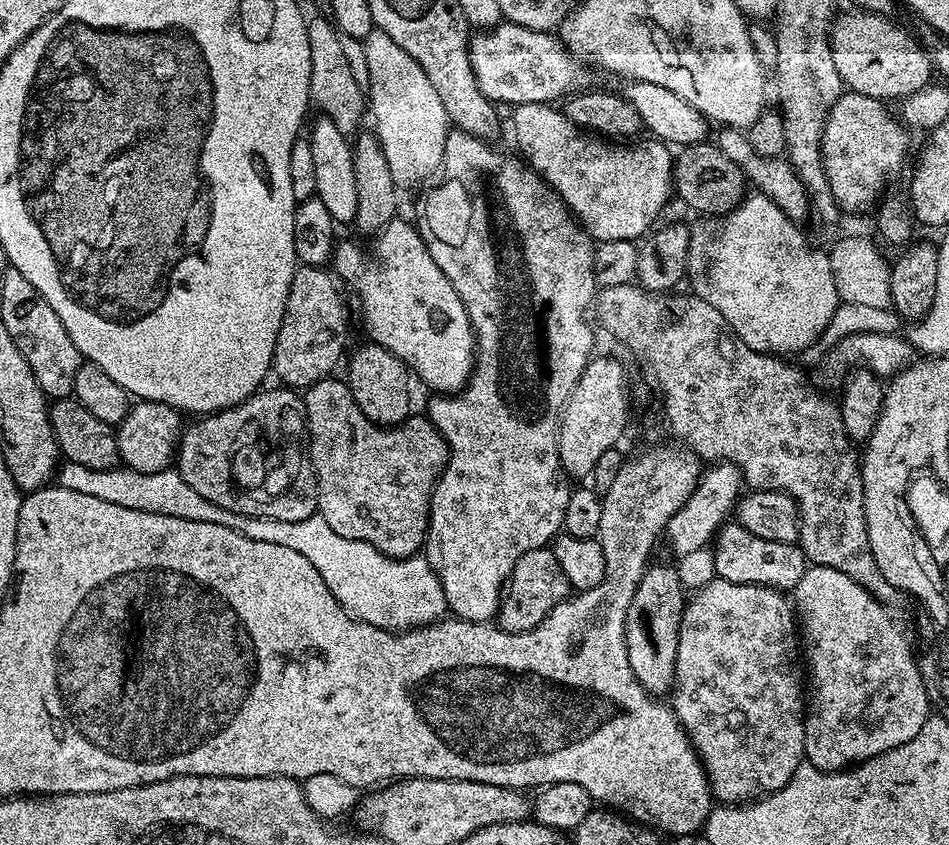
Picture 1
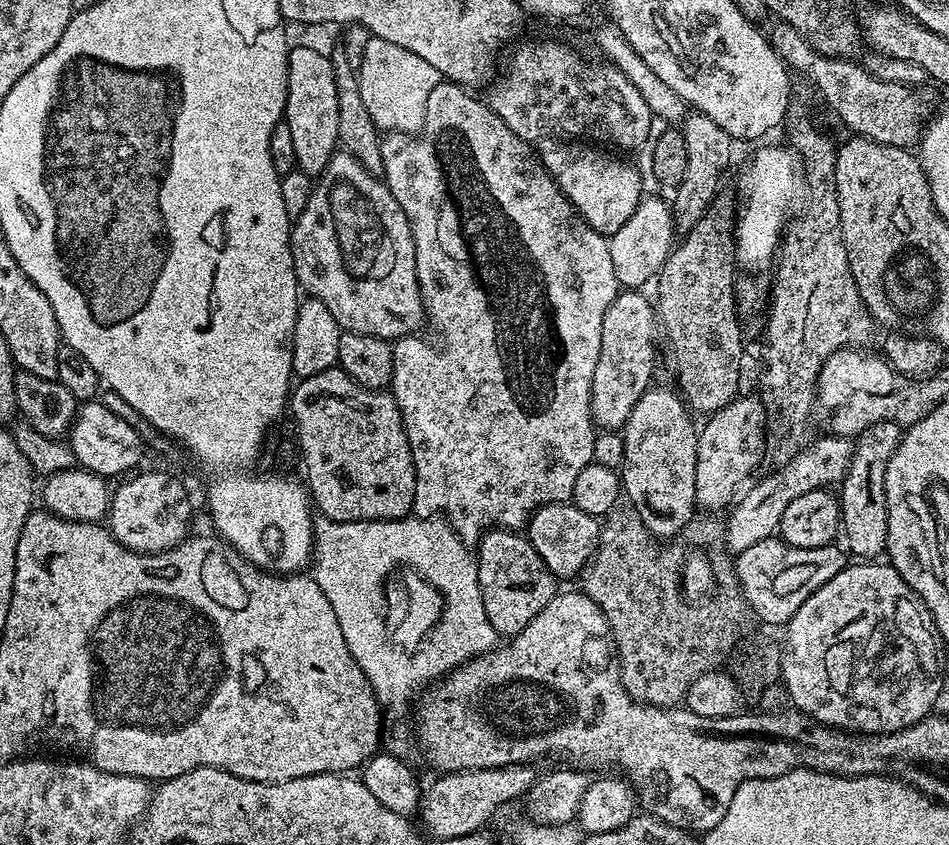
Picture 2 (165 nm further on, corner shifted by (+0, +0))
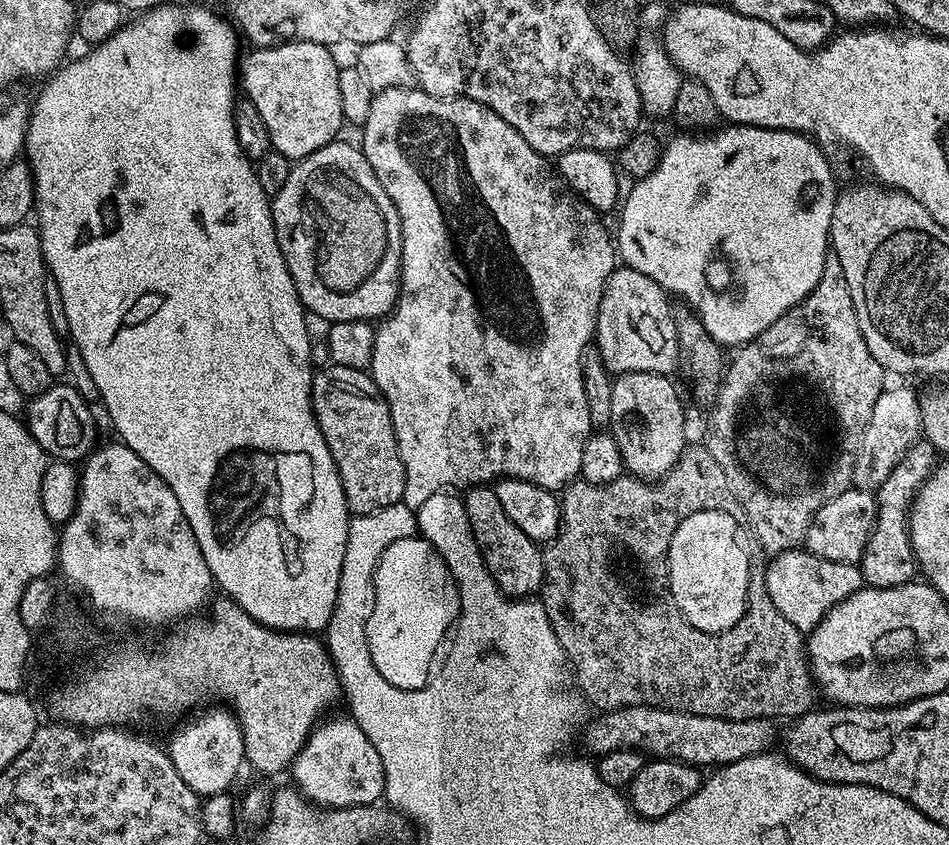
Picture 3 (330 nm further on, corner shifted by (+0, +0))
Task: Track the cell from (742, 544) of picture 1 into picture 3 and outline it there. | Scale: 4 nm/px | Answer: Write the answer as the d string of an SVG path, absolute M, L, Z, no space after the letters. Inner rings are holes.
M807 550L777 552L771 557L772 565L768 573L762 576L768 588L774 606L781 612L799 632L805 634L817 628L824 620L824 615L835 604L841 604L850 594L862 587L859 567L855 564L830 562L826 558L816 556Z

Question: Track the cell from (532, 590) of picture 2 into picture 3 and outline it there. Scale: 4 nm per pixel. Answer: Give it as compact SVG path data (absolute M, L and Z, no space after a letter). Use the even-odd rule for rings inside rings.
M473 486L463 493L462 499L474 542L480 547L484 564L504 595L528 598L539 593L544 583L544 553L537 541L526 538L526 534L522 534L522 530L510 522L506 510L502 510L502 502L498 502L495 487Z

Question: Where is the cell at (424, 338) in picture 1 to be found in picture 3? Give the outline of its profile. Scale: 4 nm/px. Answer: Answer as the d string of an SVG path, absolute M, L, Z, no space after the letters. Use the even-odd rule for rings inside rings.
M337 138L293 163L286 186L271 197L272 221L290 278L294 278L300 300L313 317L321 316L324 322L376 322L396 307L396 297L400 294L400 219L398 210L394 210L394 202L390 202L386 190L382 190L382 182L378 182L363 151L357 145L355 148L342 141Z

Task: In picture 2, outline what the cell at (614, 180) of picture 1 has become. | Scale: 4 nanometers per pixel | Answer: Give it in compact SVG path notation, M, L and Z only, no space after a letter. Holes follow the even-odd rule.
M555 138L541 140L538 144L544 169L564 192L565 198L595 232L608 238L628 221L641 202L640 172L634 165L624 160L611 160L599 150L604 151L588 142L561 142Z

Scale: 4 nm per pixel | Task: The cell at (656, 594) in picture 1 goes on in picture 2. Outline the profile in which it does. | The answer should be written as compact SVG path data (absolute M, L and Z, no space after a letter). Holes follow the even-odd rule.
M649 387L647 392L638 398L630 418L625 422L622 435L624 437L624 466L621 469L621 487L625 497L630 498L631 507L639 514L643 524L653 537L659 540L674 537L680 530L687 529L689 521L696 514L696 475L695 463L698 461L698 424L695 424L693 413L688 404L675 391L668 388Z

